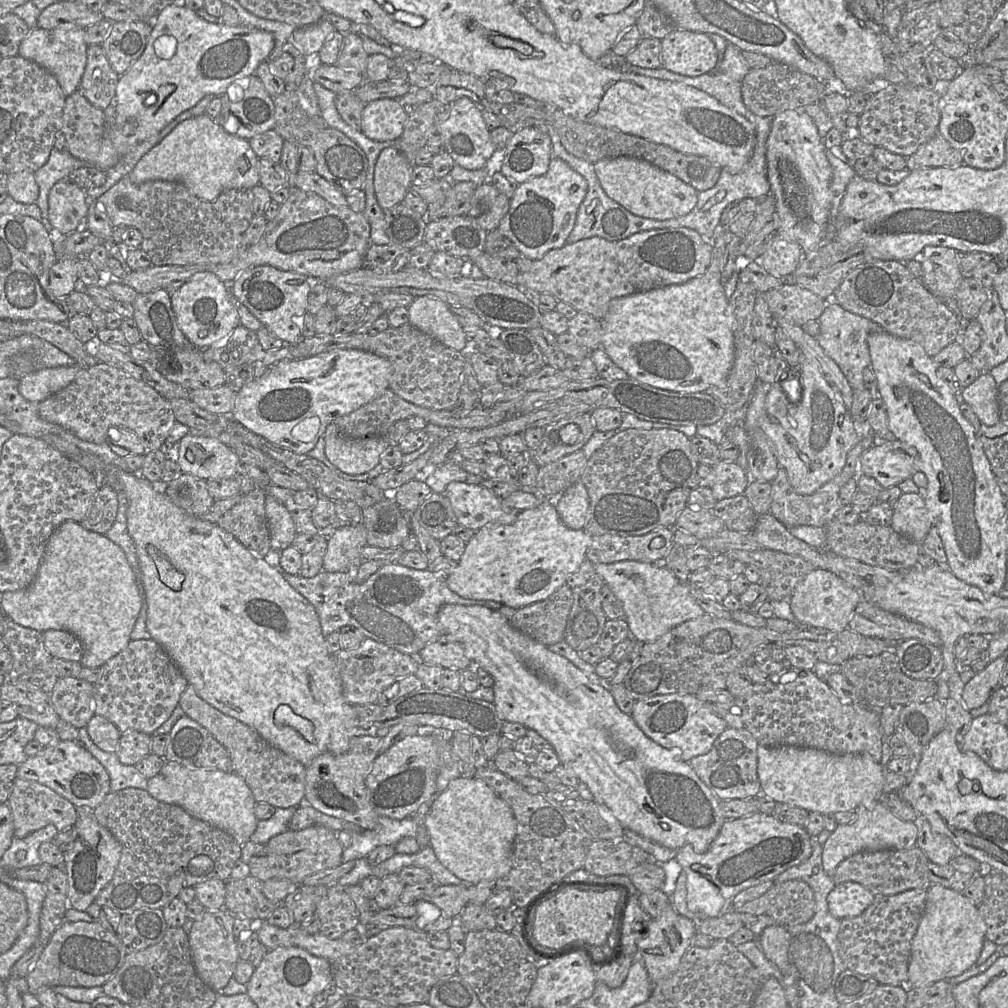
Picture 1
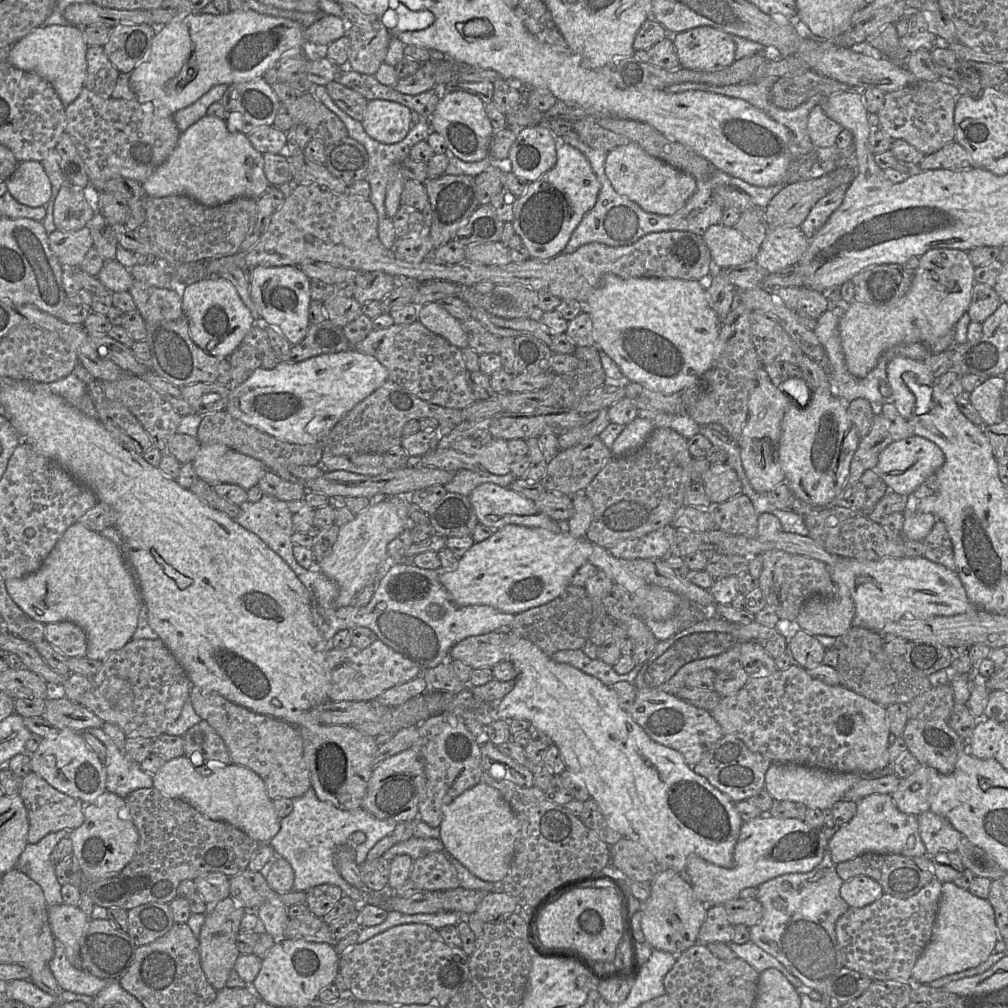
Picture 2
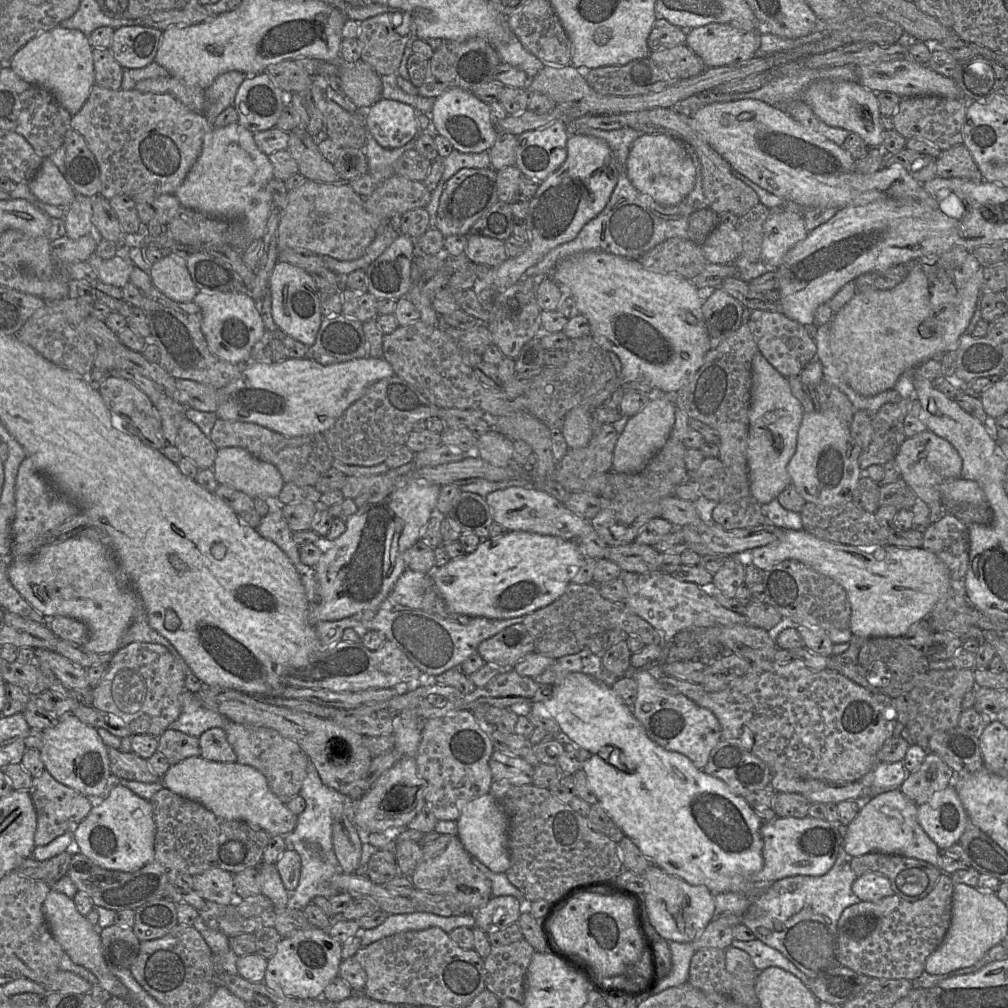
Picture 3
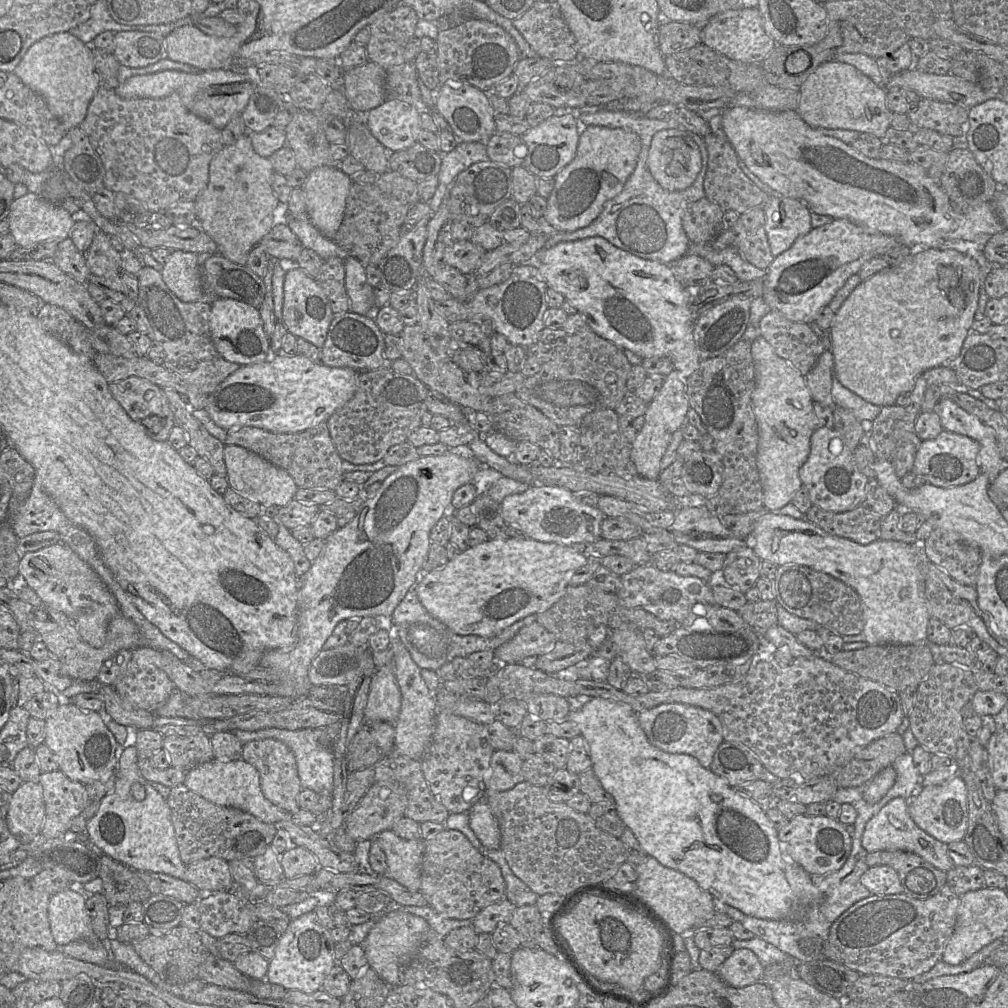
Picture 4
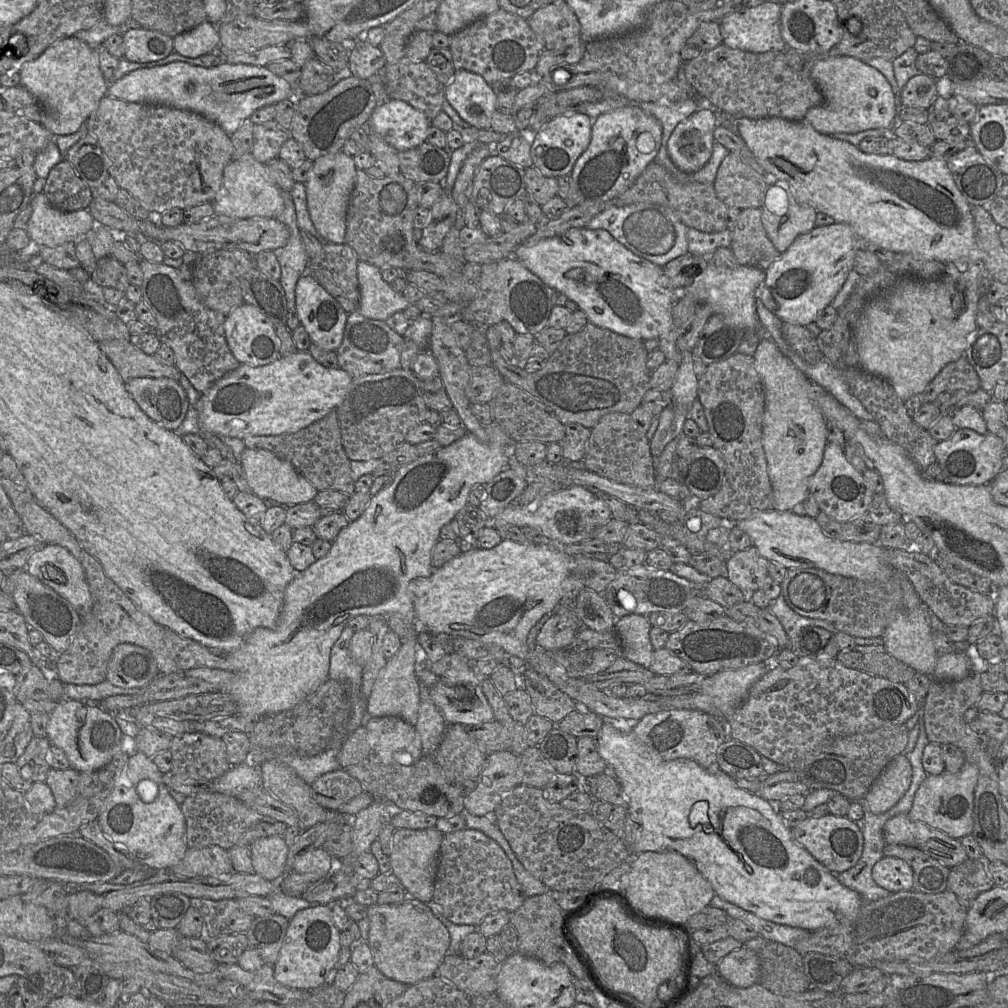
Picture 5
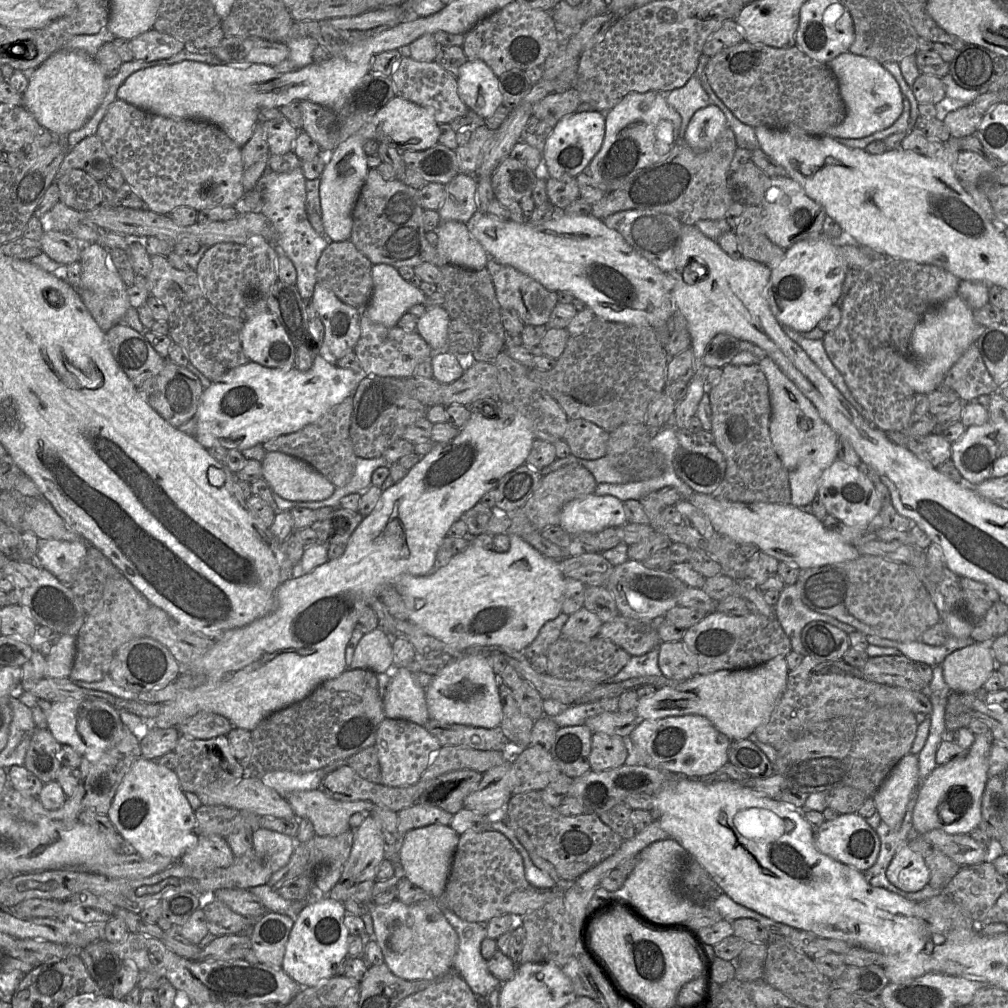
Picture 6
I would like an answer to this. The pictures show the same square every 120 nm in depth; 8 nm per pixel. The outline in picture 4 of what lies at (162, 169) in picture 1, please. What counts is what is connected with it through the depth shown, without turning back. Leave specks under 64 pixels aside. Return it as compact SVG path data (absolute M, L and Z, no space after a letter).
M249 133L237 142L224 148L211 160L209 181L206 188L194 201L197 223L217 244L218 252L228 260L246 265L250 251L279 222L277 207L280 202L272 188L273 165L269 158L259 156L253 149Z

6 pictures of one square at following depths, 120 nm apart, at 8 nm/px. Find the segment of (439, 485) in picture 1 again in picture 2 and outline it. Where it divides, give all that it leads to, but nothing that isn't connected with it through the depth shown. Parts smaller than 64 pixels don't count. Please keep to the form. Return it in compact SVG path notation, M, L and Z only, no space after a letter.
M482 469L481 471L459 470L454 473L452 480L443 487L449 493L457 493L469 497L479 485L491 483L500 487L508 487L516 476L509 472L505 475L495 475Z

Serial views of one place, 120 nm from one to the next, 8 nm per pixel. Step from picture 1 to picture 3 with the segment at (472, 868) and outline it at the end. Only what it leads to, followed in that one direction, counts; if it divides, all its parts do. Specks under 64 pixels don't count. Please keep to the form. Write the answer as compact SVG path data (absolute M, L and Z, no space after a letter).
M487 793L465 803L456 822L457 836L470 856L476 858L494 873L506 873L510 867L509 820L496 799L490 793Z

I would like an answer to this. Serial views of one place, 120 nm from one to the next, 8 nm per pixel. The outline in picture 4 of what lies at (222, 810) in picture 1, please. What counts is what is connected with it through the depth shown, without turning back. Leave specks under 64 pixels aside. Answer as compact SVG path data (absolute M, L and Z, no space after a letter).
M213 759L199 765L186 773L183 785L216 805L242 810L269 824L293 821L299 825L312 826L315 821L323 818L323 816L317 816L303 809L297 813L291 813L267 800L260 787L260 776L257 769L243 759Z

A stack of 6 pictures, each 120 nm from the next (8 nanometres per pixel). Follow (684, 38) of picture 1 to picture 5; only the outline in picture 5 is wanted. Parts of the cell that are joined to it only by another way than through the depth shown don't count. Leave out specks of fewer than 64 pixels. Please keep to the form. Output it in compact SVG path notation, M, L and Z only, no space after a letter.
M766 2L760 5L732 12L720 21L722 44L730 48L753 53L781 53L786 50L787 44L781 35L781 9L783 4Z

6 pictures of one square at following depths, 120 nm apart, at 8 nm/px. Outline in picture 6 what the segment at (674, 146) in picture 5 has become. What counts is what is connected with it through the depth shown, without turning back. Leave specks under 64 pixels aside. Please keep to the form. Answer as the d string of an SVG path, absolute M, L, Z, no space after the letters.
M709 104L691 117L684 140L692 149L709 149L727 126L725 114L719 107Z

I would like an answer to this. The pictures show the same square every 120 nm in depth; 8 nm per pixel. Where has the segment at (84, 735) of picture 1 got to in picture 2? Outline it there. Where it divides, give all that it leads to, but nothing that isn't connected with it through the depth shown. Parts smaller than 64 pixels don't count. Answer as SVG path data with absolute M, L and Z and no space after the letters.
M89 728L87 731L100 740L106 748L104 766L107 775L107 792L125 798L136 789L153 787L153 775L144 772L137 762L127 757L101 728Z

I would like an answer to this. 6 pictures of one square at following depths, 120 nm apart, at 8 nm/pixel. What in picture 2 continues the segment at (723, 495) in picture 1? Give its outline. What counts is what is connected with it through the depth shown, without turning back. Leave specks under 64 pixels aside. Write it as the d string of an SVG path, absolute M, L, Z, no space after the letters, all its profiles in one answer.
M712 463L702 482L712 504L726 502L742 493L742 483L727 463Z

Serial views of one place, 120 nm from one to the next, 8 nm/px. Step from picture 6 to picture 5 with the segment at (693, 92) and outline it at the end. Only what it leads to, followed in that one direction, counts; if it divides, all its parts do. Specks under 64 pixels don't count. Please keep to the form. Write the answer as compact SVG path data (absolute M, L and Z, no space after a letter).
M691 97L675 102L641 102L638 107L660 122L662 126L661 145L667 145L675 127L698 110L698 103L695 98Z

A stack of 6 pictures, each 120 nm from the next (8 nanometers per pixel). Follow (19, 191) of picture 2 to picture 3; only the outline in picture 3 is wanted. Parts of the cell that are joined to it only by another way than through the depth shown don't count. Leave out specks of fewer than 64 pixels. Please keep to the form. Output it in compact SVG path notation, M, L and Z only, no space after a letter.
M48 159L43 162L33 178L28 181L31 193L42 203L67 208L76 197L76 192L65 176Z

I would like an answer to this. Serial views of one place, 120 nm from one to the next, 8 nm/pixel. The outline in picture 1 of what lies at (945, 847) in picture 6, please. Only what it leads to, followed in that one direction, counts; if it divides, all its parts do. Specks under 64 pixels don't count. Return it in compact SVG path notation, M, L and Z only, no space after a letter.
M883 801L876 803L873 809L859 806L856 811L856 819L847 824L839 824L823 845L823 869L831 877L834 876L841 861L857 852L863 850L909 849L916 846L918 828L915 822L901 820L890 811Z

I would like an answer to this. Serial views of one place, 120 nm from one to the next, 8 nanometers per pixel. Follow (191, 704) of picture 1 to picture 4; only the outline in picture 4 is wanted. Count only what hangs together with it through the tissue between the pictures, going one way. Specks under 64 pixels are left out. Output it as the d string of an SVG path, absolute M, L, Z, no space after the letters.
M275 739L250 741L243 745L241 759L257 769L260 776L260 787L267 800L291 813L297 813L300 810L298 795L302 786L297 762L293 752L283 742Z

